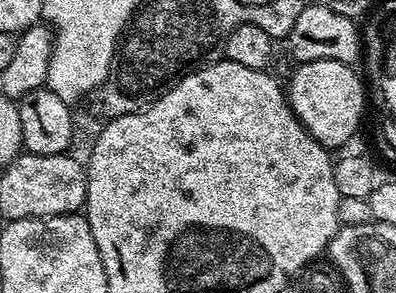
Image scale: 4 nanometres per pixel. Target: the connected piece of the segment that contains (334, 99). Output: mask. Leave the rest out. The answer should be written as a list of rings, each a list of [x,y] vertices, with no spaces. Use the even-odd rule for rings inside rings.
[[[320,60],[297,64],[287,83],[287,99],[303,127],[327,149],[341,148],[357,132],[365,116],[365,84],[352,64]]]

